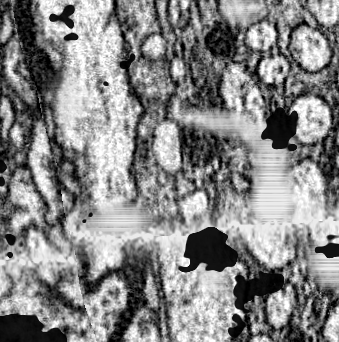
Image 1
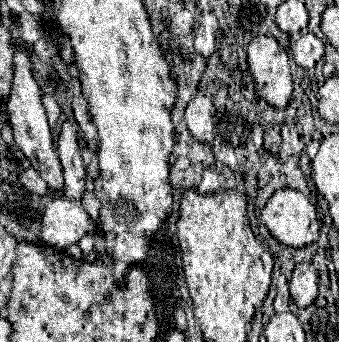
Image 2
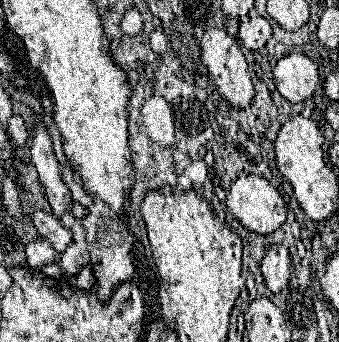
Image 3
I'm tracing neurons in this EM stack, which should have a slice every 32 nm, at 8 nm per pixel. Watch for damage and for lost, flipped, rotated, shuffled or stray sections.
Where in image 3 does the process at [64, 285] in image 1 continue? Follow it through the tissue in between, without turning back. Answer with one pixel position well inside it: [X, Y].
[85, 281]

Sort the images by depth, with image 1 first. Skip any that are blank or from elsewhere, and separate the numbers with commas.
1, 3, 2

